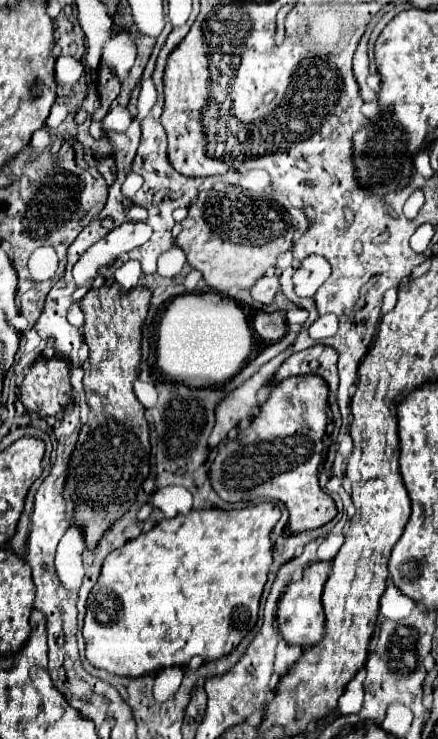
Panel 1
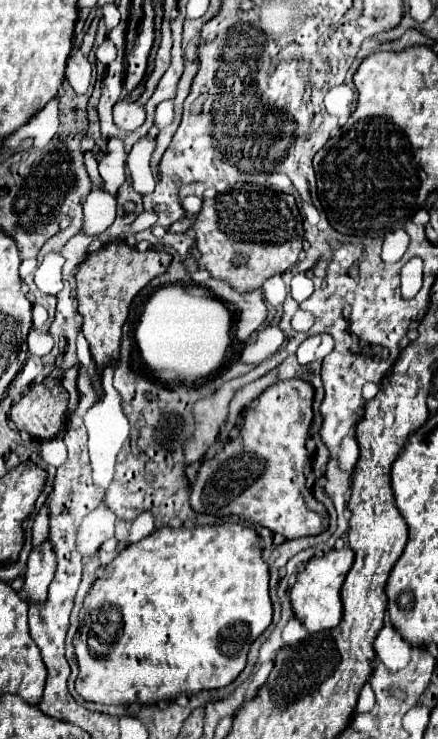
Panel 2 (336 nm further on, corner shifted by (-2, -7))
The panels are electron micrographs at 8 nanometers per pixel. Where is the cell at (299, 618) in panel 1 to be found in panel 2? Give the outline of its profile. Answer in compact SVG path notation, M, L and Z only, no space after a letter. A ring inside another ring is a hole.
M346 545L340 551L332 549L326 555L312 557L304 571L298 573L294 587L290 589L290 603L296 619L308 629L308 631L324 631L332 629L342 619L342 601L340 601L340 587L344 583L346 573L350 571L354 561L352 549Z

